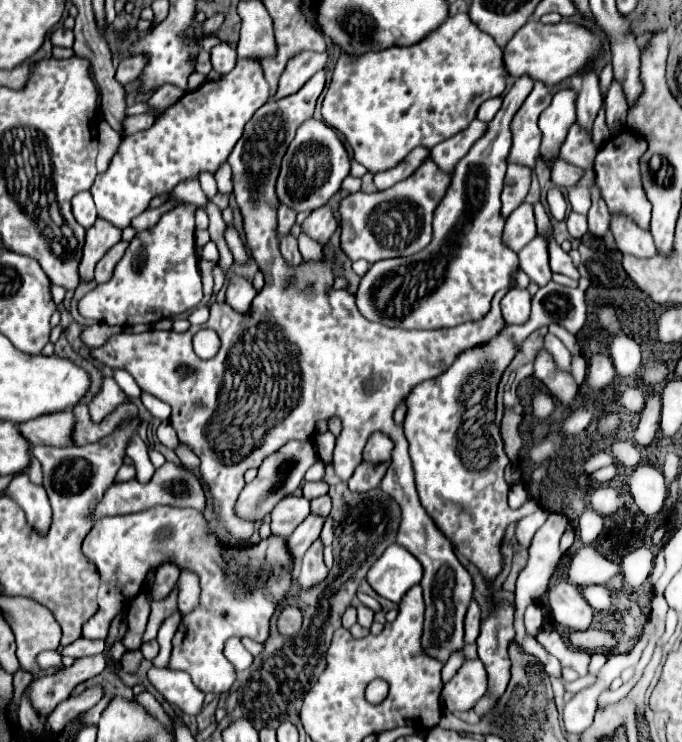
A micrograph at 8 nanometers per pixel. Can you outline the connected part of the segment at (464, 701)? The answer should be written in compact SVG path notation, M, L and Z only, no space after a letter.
M466 660L456 676L444 684L442 702L448 712L468 712L486 696L486 670L480 660Z

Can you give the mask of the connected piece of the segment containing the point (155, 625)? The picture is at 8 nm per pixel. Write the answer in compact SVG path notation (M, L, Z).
M176 585L168 598L160 601L152 601L151 612L142 637L142 643L155 639L162 622L178 609L177 594L178 587Z

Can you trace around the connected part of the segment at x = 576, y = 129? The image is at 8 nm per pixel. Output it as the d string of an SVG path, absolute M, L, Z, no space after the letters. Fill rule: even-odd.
M574 122L564 146L560 148L560 156L564 156L566 160L570 160L570 164L576 164L580 168L592 168L592 160L596 156L592 134L578 122Z

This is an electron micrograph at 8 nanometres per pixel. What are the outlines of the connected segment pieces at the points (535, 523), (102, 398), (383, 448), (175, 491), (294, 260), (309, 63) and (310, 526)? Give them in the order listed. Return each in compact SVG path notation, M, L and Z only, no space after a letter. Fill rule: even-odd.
M540 508L538 512L534 512L534 514L530 514L530 516L522 518L522 520L518 520L518 524L516 524L516 538L518 538L518 542L520 542L522 546L530 546L532 536L534 536L536 530L546 522L546 518L548 518L548 512Z
M102 378L102 388L100 392L88 402L88 410L94 422L104 420L104 416L108 416L108 412L112 412L116 408L116 404L124 402L126 394L118 388L114 378Z
M374 432L368 438L368 444L364 448L364 460L388 460L392 454L394 442L384 432Z
M164 462L154 476L150 478L150 482L142 484L136 478L128 480L128 482L116 482L112 484L112 488L108 488L108 492L104 494L104 500L96 506L96 520L98 516L116 516L116 514L132 514L132 512L142 512L154 506L174 506L174 508L196 508L198 512L204 512L206 508L206 496L204 496L204 488L200 484L200 478L182 468L180 464L174 462Z
M290 232L286 236L282 236L282 240L280 240L280 252L288 260L288 264L300 264L302 262L302 256L298 252L298 240Z
M300 52L300 56L294 56L288 62L288 68L280 76L278 90L272 96L272 100L286 98L294 92L298 92L316 72L320 72L326 64L328 54L316 54L316 52Z
M310 514L288 538L288 546L292 548L292 556L296 556L296 562L302 560L304 552L312 546L312 542L320 536L320 530L326 522L326 516L320 514Z

